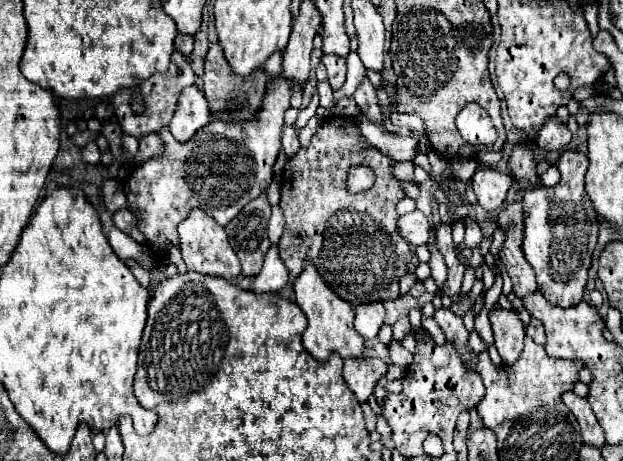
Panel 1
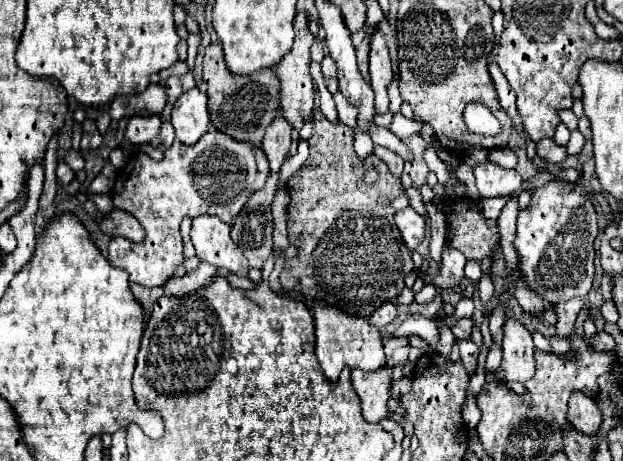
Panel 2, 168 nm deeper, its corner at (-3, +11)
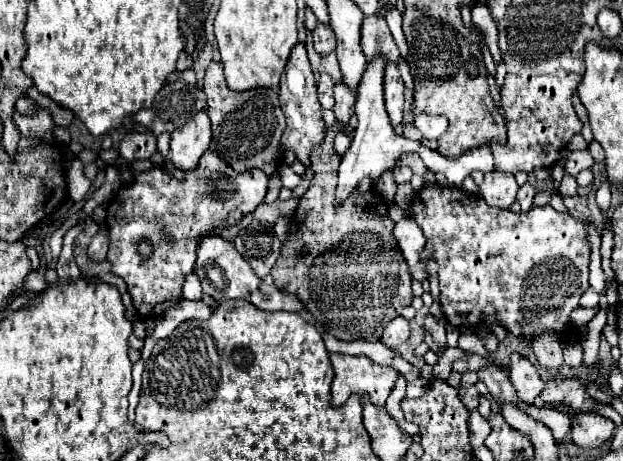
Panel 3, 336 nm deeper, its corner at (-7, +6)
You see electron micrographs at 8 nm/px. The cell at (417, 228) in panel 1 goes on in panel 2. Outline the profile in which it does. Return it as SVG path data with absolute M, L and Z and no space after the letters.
M405 208L405 210L395 212L395 224L397 224L397 228L403 236L403 242L409 250L415 250L423 242L425 220L413 208Z

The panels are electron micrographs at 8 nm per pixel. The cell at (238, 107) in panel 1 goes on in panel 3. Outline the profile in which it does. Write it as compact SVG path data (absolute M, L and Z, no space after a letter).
M219 61L209 63L203 91L207 95L207 113L213 127L211 151L223 157L239 173L259 167L267 175L271 175L279 163L277 147L279 147L281 133L285 129L285 115L281 113L277 91L249 89L243 93L235 93L227 89L227 83L223 77L223 65Z

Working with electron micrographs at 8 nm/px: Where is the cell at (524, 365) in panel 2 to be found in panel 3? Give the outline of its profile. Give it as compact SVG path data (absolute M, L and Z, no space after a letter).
M521 353L511 355L509 379L517 389L519 399L525 403L533 403L533 399L539 397L539 393L543 391L543 377L539 375L537 367Z

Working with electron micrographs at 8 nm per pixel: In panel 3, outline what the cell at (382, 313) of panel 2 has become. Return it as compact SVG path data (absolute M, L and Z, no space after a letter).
M395 317L395 321L389 321L389 325L383 331L381 341L391 347L397 349L401 343L405 343L409 337L409 321L405 317Z

